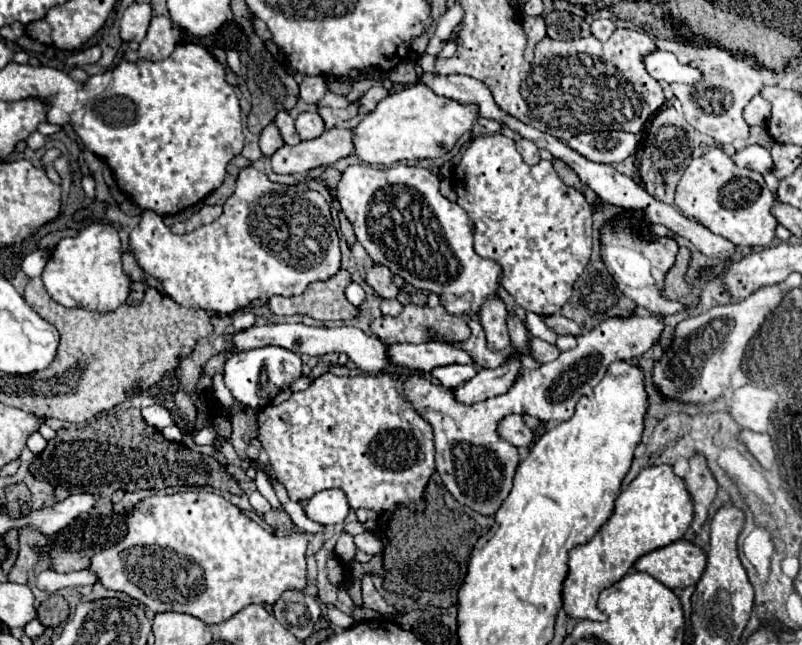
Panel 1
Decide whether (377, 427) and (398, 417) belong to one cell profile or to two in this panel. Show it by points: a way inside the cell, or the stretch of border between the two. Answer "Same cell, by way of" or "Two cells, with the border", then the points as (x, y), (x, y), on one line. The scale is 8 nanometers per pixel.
Same cell, by way of (384, 418)

